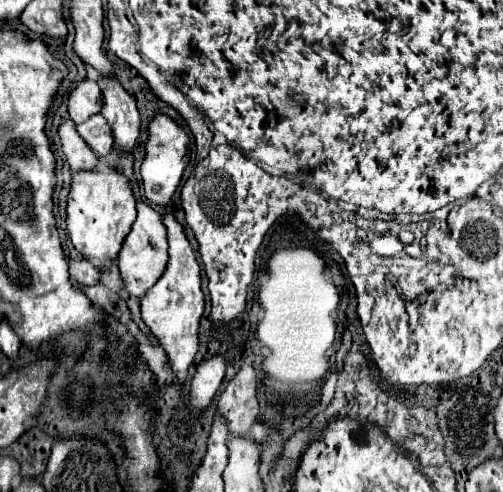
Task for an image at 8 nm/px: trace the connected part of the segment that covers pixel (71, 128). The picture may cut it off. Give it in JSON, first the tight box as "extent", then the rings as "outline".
{"extent":[57,119,97,171],"outline":[[[63,119],[63,123],[59,125],[57,133],[59,133],[59,139],[61,139],[61,147],[63,147],[65,159],[67,159],[71,169],[75,169],[75,171],[95,169],[97,157],[87,147],[87,143],[81,139],[81,135],[77,133],[75,123],[71,119]]]}

